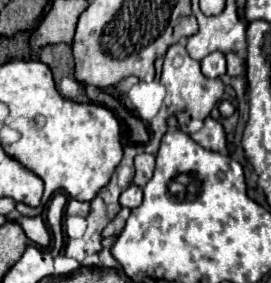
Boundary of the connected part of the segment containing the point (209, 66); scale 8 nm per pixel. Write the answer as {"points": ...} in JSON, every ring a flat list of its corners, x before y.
{"points":[[212,52,202,62,202,74,208,78,220,78,226,74,226,54,224,52]]}

